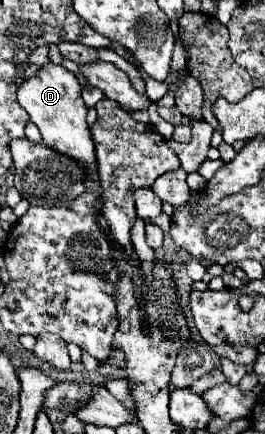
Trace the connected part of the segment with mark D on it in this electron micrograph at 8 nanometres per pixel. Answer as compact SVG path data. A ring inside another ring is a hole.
M45 63L33 77L29 77L21 87L17 89L17 101L19 105L29 113L31 121L39 127L43 141L53 147L55 151L61 151L69 157L75 157L77 161L85 163L89 167L89 191L93 191L99 197L101 203L101 193L99 193L99 179L95 171L95 147L91 139L91 131L87 129L85 117L87 117L87 107L81 99L81 83L75 77L75 73L67 71L63 65L57 63Z

